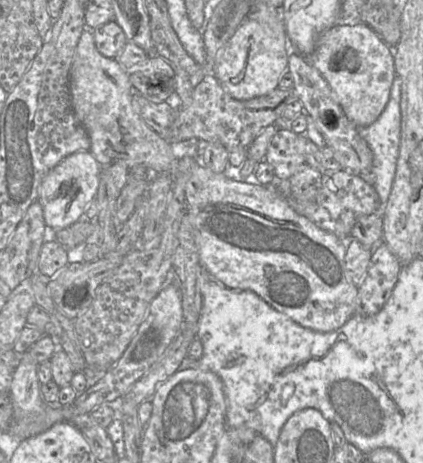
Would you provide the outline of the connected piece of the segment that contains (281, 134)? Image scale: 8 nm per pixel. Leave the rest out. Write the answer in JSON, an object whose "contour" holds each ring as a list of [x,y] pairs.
{"contour":[[[287,129],[276,130],[264,159],[273,167],[275,179],[288,181],[293,174],[306,165],[305,142],[305,134],[297,134]]]}

